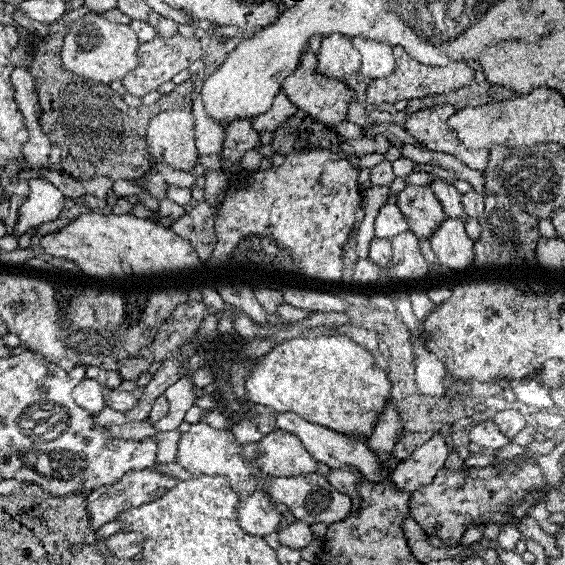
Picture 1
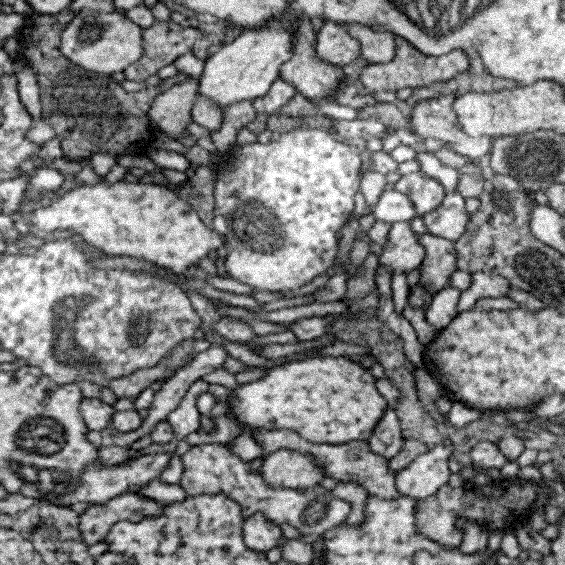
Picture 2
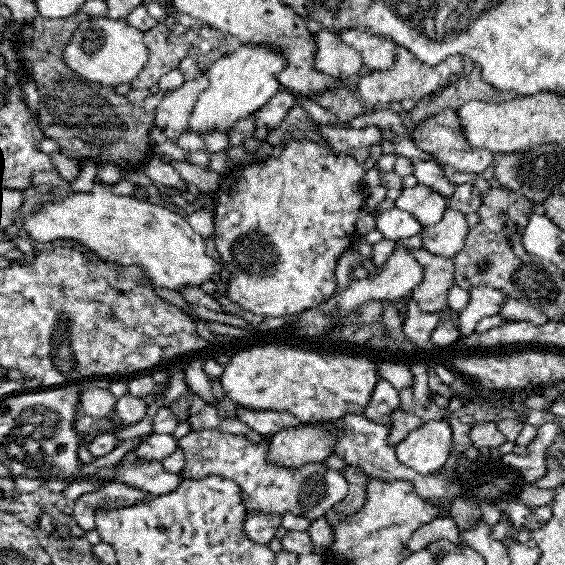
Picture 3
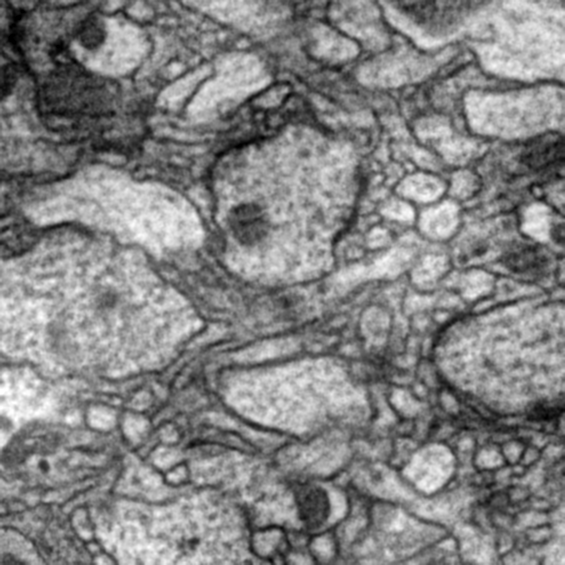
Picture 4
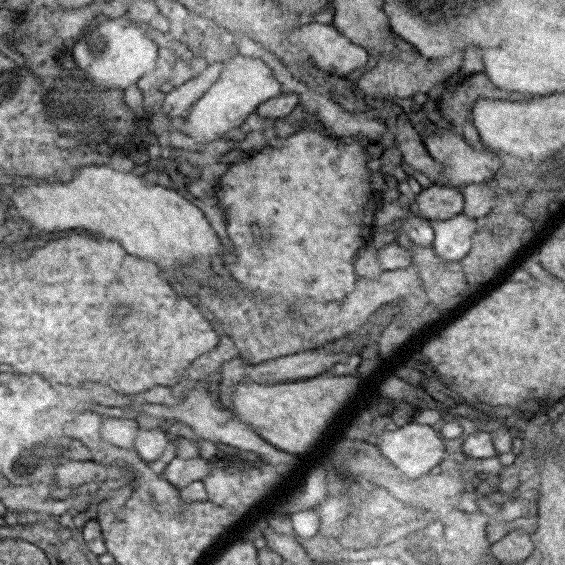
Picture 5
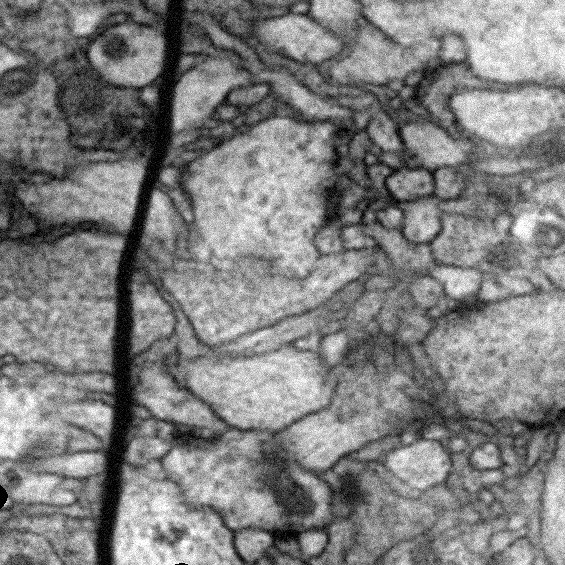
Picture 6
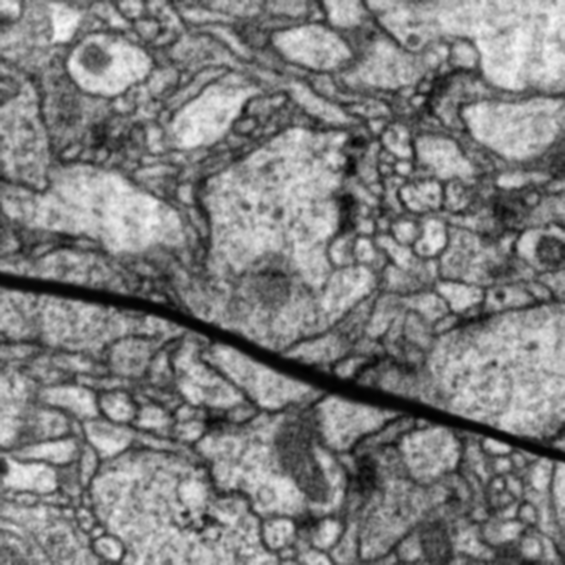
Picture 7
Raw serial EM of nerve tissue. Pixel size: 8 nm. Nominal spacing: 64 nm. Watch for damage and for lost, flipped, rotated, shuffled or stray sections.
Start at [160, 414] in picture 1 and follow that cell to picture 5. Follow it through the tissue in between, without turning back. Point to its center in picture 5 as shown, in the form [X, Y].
[188, 450]

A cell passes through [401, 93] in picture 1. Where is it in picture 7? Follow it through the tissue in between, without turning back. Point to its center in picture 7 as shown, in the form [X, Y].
[382, 64]

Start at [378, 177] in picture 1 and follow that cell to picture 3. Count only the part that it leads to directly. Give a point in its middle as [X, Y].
[392, 182]

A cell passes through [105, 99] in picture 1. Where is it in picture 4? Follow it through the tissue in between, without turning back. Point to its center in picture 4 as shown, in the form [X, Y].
[83, 107]

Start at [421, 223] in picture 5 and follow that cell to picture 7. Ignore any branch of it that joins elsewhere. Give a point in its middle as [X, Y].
[405, 232]

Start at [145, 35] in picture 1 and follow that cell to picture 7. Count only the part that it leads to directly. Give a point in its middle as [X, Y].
[133, 7]

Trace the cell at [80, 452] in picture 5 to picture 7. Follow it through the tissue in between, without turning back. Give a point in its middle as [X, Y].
[48, 424]

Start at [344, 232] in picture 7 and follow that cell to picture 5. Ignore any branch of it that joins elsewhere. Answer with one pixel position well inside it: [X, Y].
[368, 267]

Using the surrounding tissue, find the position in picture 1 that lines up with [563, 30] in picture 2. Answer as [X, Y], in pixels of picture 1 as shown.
[563, 36]

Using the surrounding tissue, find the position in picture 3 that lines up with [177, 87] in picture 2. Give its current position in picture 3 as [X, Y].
[178, 98]

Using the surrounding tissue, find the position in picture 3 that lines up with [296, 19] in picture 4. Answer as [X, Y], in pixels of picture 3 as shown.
[297, 28]

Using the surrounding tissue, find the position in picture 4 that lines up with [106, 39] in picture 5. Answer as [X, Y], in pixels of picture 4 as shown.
[102, 35]

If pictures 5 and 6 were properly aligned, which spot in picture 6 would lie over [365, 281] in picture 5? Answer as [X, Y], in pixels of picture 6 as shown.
[329, 259]

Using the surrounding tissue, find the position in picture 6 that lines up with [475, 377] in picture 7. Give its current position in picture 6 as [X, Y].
[473, 362]

